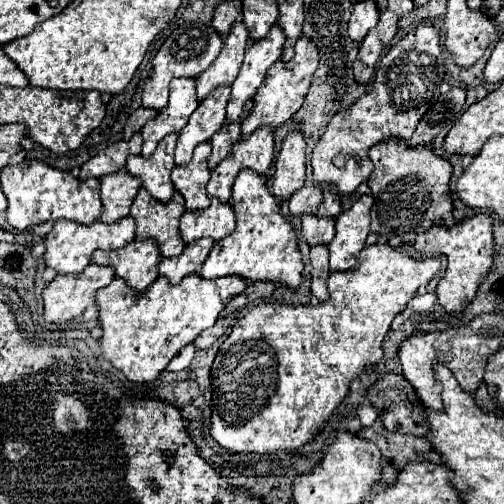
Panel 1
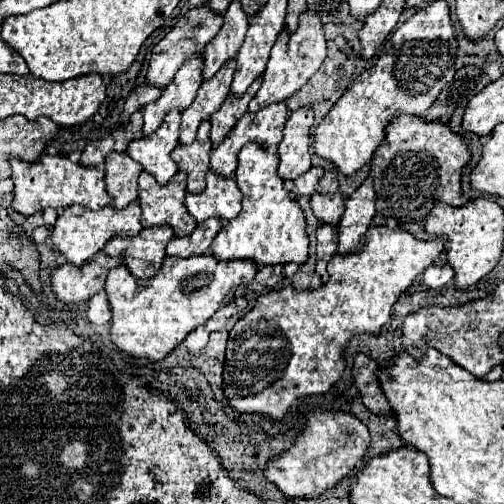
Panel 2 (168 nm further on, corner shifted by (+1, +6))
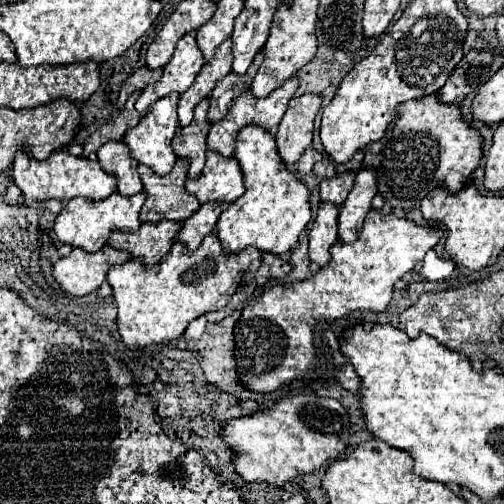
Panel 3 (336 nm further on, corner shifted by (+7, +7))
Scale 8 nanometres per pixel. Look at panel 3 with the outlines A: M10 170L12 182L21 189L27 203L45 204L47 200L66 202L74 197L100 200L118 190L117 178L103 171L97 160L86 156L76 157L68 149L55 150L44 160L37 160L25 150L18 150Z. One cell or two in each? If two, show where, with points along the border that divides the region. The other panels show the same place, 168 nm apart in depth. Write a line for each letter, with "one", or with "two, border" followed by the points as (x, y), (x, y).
A: one

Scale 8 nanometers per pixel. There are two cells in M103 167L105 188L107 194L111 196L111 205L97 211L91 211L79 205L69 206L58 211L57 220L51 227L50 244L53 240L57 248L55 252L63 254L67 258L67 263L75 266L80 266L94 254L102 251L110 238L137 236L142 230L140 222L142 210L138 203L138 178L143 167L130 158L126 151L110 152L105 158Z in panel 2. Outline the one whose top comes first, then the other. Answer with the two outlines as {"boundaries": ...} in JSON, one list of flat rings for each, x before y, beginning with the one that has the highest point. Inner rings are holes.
{"boundaries":[[[114,151,107,155,103,167,105,170,105,188,112,199,111,208,122,210,127,208,129,204,138,201,138,178,143,171,143,167,136,160,130,158,126,151]],[[138,201,122,210,111,208,111,205,97,211,91,211,79,205,69,206,58,211,57,220,51,227,50,244,53,240,57,248,55,252,63,254,67,258,67,263,80,266,91,259,94,254,102,251,110,238,137,236,142,230,141,213]]]}

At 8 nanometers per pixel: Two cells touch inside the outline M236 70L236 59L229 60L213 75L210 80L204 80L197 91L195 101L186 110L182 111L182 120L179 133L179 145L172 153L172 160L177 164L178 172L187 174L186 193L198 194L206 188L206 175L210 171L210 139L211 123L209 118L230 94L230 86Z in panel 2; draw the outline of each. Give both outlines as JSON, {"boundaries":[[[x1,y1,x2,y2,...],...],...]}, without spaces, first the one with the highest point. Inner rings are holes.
{"boundaries":[[[236,59,229,60,213,75,210,80,204,80,197,91,195,101,182,111,179,133,179,145,188,146,197,136,199,125,211,118,220,105,230,94,230,86,236,70]],[[204,120,197,132,195,141,188,146,178,145,172,153,178,172,187,174,186,193,198,194,206,188,206,175,210,171,210,120]]]}

